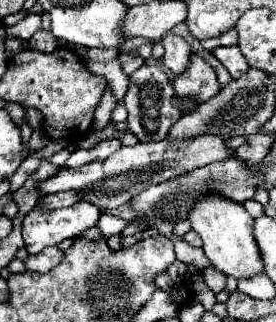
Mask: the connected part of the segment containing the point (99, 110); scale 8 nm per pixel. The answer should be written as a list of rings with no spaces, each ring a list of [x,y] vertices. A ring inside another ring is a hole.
[[[107,83],[105,92],[94,113],[93,127],[95,129],[101,130],[109,123],[111,119],[110,115],[115,105],[116,100],[112,94],[109,83]]]

